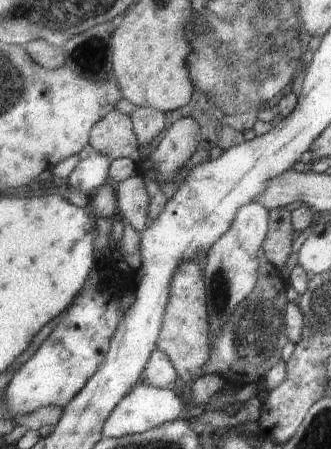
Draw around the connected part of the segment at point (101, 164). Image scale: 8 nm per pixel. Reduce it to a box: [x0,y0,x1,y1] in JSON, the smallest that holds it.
[69,151,111,195]

